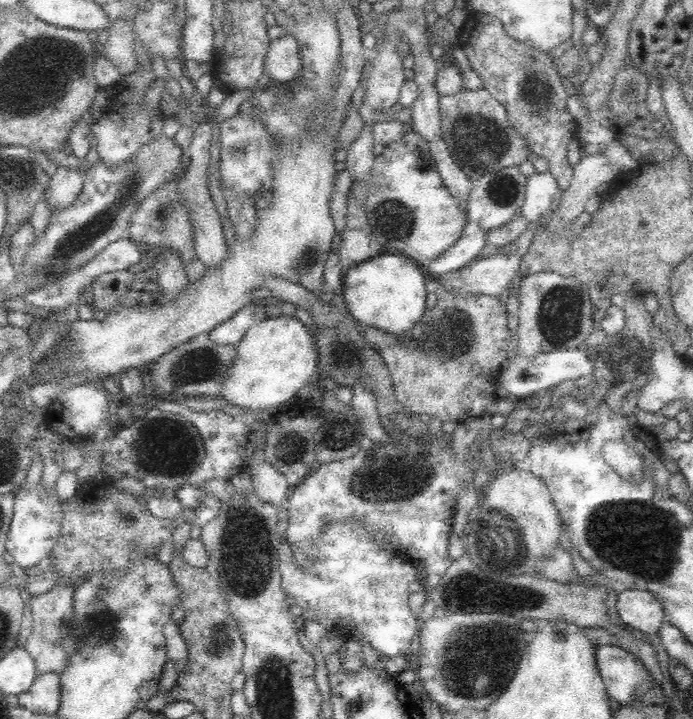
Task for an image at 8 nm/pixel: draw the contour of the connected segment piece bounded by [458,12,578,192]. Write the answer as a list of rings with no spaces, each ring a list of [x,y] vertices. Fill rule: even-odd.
[[[468,12],[458,20],[458,46],[466,50],[470,66],[474,72],[480,74],[484,88],[492,94],[492,98],[496,98],[506,108],[510,126],[520,134],[520,138],[526,140],[528,148],[532,148],[536,156],[542,156],[548,160],[550,164],[548,172],[558,182],[560,192],[564,192],[574,178],[574,166],[568,164],[566,152],[568,152],[570,140],[578,138],[578,118],[572,116],[566,108],[566,100],[570,98],[572,92],[562,84],[564,78],[560,78],[554,58],[548,52],[536,50],[524,42],[516,42],[514,38],[510,38],[498,18],[490,18],[490,16],[476,14],[476,12]]]

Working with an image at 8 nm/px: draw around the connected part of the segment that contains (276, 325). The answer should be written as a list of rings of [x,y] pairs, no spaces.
[[[294,316],[264,318],[252,326],[242,342],[236,346],[234,362],[230,374],[222,382],[220,394],[228,400],[232,410],[268,410],[274,412],[276,406],[286,404],[292,396],[300,392],[312,376],[318,372],[318,354],[316,354],[316,336],[308,332],[306,326]]]

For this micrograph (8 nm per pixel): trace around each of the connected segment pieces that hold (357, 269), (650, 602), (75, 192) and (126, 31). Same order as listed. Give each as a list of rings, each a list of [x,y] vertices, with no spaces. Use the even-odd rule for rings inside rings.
[[[380,254],[358,266],[352,266],[342,284],[342,294],[350,316],[360,326],[372,326],[374,330],[388,332],[390,336],[402,336],[412,330],[426,312],[426,282],[424,268],[398,254]]]
[[[624,590],[618,594],[618,614],[630,632],[658,634],[666,622],[662,604],[648,590]]]
[[[58,166],[56,174],[52,174],[48,188],[44,192],[50,210],[60,212],[68,206],[74,206],[74,202],[80,198],[84,190],[84,182],[86,182],[86,174],[80,172],[78,166],[76,168]]]
[[[118,18],[110,22],[110,36],[104,44],[104,56],[114,64],[114,68],[124,74],[136,74],[138,72],[138,58],[136,58],[136,36],[132,30],[132,20]]]

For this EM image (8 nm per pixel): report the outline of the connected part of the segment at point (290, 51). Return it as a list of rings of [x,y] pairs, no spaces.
[[[292,34],[274,40],[266,52],[264,72],[270,76],[272,82],[294,82],[302,68],[300,60],[300,46]]]

